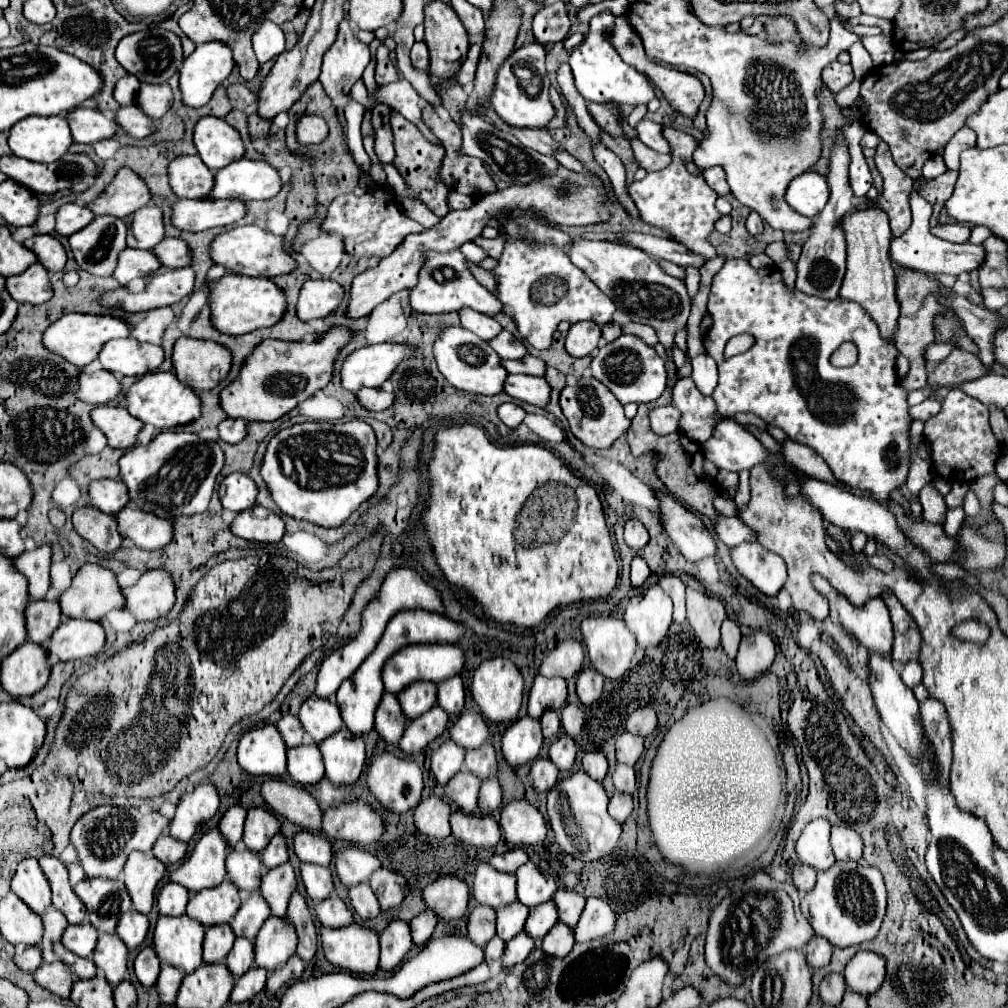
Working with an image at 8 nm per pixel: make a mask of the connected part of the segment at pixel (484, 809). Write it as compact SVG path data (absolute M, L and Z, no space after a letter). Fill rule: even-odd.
M488 778L480 784L478 794L478 810L482 814L490 814L502 806L502 788L496 778Z

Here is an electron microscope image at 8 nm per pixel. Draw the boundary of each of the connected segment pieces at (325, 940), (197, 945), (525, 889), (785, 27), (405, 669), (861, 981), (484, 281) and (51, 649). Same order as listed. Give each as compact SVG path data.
M350 924L344 928L322 928L322 950L330 964L354 972L372 976L378 970L380 942L374 930Z
M160 916L154 928L154 952L162 964L170 964L184 972L202 964L204 926L196 926L190 918Z
M526 862L516 872L516 892L518 902L522 902L528 908L534 908L538 904L544 904L552 900L552 894L556 892L556 884L550 874L542 874L532 862Z
M764 18L766 20L766 34L772 42L802 42L800 36L796 36L796 26L788 22L788 18Z
M410 644L410 646L404 646L402 650L398 650L396 654L392 654L388 658L388 662L384 664L384 670L382 670L384 690L398 694L400 690L404 690L406 686L410 686L412 682L418 682L418 680L438 684L442 680L448 680L448 678L460 674L462 666L464 666L464 652L454 644Z
M858 952L844 970L846 986L862 996L874 994L884 982L884 958L872 952Z
M467 261L467 266L480 284L493 293L497 291L496 276L491 271L478 267L470 261Z
M66 618L54 630L46 650L60 662L68 662L94 656L102 650L102 646L104 646L104 630L98 622Z

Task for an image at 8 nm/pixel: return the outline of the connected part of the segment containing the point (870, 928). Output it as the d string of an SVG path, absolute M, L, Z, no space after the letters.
M836 862L832 868L818 872L816 886L804 894L804 902L808 904L808 922L814 936L826 938L836 948L848 948L876 938L886 912L886 888L878 868L858 862Z

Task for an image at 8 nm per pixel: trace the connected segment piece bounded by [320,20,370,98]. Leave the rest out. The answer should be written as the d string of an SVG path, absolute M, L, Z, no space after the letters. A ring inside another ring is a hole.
M348 20L340 22L338 38L332 48L324 54L320 82L330 98L350 94L352 86L360 80L364 68L370 62L368 44L356 40Z

